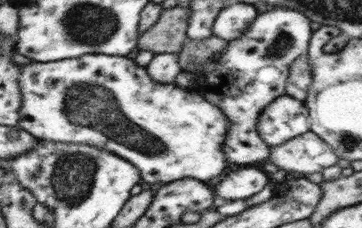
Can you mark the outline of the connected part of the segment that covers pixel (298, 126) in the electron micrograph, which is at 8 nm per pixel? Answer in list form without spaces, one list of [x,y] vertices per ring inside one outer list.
[[[292,96],[274,100],[259,117],[258,135],[274,147],[304,134],[309,128],[309,109]]]

